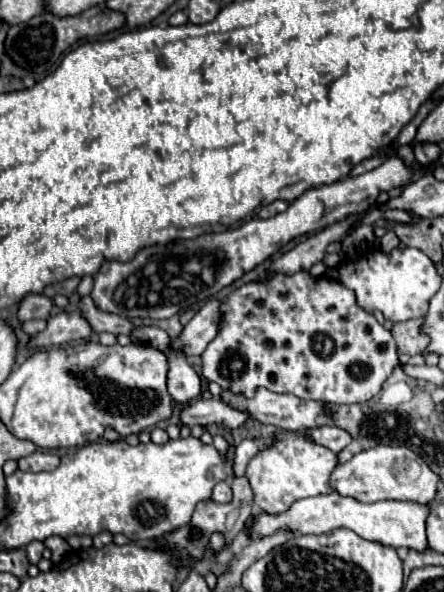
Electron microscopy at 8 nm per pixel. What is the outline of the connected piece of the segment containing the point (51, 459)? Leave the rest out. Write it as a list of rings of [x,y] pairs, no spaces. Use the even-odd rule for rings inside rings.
[[[35,451],[27,457],[21,457],[17,463],[19,463],[21,471],[35,471],[37,473],[37,471],[55,469],[55,465],[59,465],[59,457],[49,451]]]

